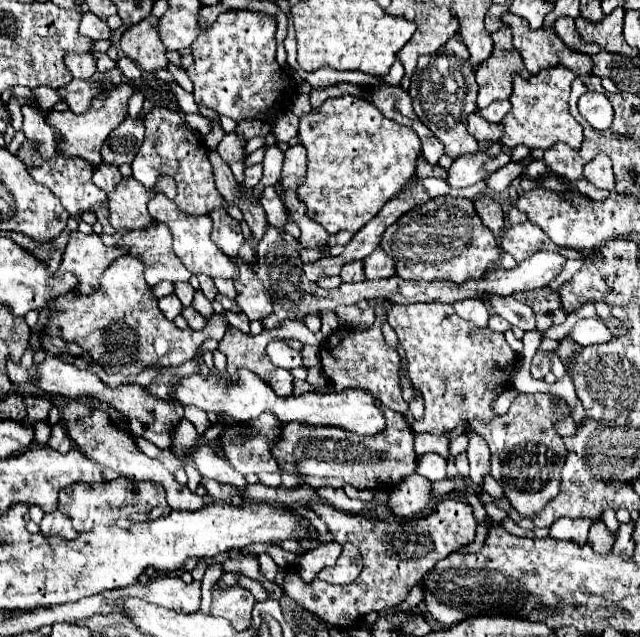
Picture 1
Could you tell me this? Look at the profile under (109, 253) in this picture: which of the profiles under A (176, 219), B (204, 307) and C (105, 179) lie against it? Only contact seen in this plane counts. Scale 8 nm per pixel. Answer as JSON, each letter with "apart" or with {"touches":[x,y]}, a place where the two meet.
{"A":"apart","B":"apart","C":"apart"}

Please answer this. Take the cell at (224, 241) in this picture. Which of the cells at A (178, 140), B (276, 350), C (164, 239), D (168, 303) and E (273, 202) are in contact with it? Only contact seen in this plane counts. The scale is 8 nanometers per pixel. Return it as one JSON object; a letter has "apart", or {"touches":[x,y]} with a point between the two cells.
{"A":{"touches":[214,208]},"B":"apart","C":"apart","D":"apart","E":"apart"}

